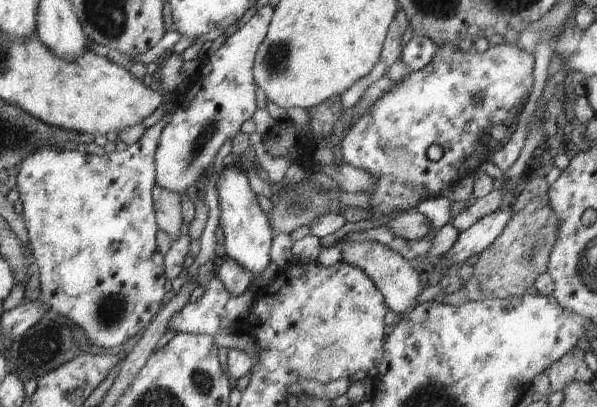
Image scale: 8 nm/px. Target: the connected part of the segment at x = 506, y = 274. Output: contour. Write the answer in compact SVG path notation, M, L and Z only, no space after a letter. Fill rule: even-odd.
M531 170L532 179L513 199L512 216L504 231L488 248L472 261L474 274L462 287L444 297L443 304L462 306L466 302L487 299L504 300L525 295L540 274L547 273L552 248L558 240L558 216L549 200L549 183L538 170Z

